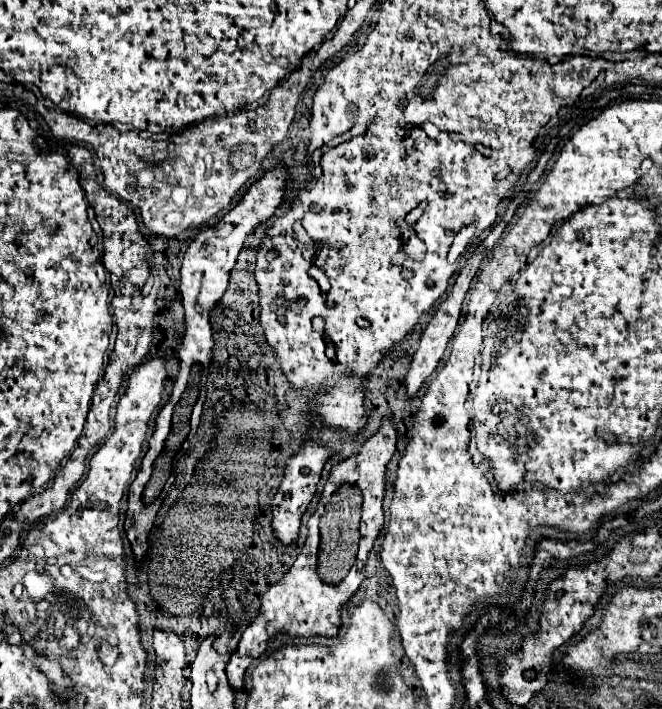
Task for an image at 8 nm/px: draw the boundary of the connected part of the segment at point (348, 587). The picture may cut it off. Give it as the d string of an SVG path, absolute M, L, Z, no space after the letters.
M304 545L297 561L283 576L283 580L273 584L263 594L261 612L243 632L237 650L233 652L231 662L227 666L227 678L233 690L243 690L243 678L251 664L251 658L257 660L259 656L263 656L269 642L277 634L287 634L293 638L313 638L313 636L335 638L339 634L341 610L347 604L347 600L359 589L363 580L359 577L354 579L352 576L346 576L338 585L323 584L317 576L318 545L314 549L312 547Z

